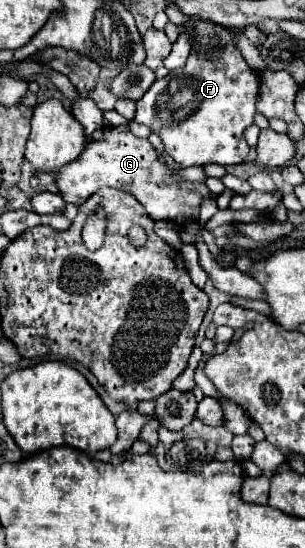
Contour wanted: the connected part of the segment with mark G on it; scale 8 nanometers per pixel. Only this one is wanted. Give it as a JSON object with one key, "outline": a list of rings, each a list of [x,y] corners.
{"outline":[[[113,126],[105,128],[103,140],[89,142],[77,162],[63,166],[57,172],[57,186],[65,202],[79,206],[91,194],[105,186],[121,188],[133,194],[147,210],[153,220],[169,220],[177,228],[185,228],[189,224],[199,222],[199,208],[203,200],[217,200],[203,182],[177,182],[169,176],[165,164],[157,160],[155,148],[147,138],[133,136],[127,126]]]}

